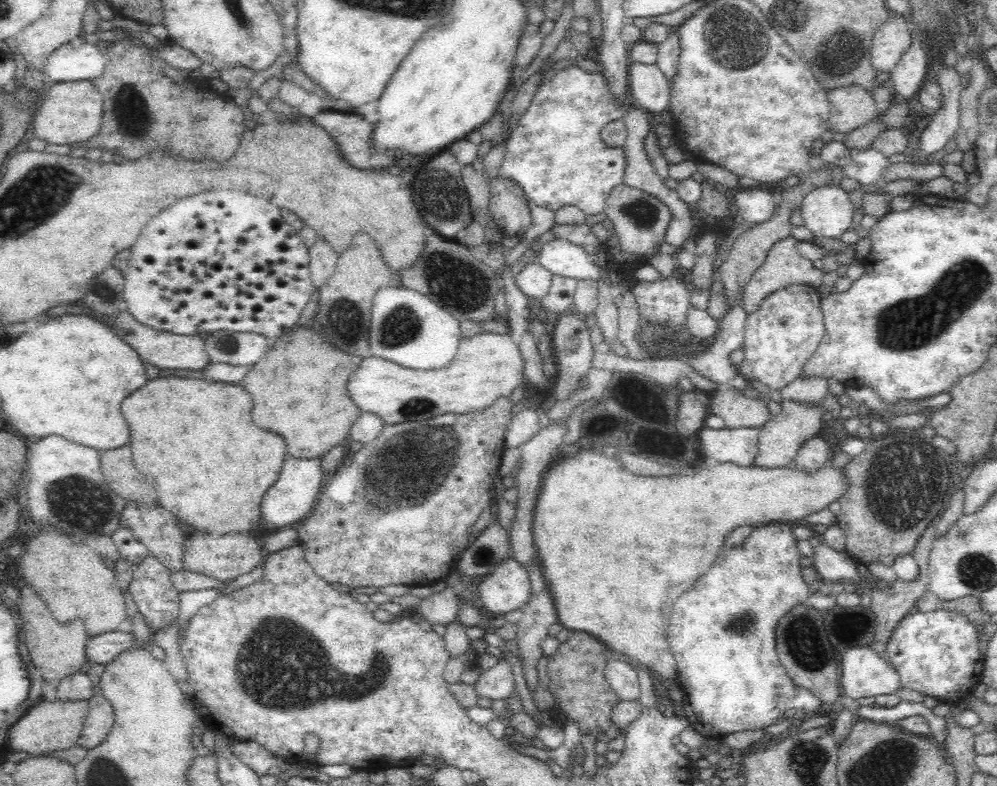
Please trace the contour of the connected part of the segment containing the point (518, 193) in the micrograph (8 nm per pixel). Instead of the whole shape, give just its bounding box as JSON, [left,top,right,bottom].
[486,175,531,235]

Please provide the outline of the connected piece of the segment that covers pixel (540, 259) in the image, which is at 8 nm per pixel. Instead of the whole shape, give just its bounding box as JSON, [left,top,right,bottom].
[536,238,605,283]

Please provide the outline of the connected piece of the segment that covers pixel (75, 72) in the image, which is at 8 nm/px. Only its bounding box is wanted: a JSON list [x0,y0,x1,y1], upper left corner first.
[44,36,106,82]

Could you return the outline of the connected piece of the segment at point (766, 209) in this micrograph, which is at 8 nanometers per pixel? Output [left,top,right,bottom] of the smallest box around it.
[732,188,778,225]

